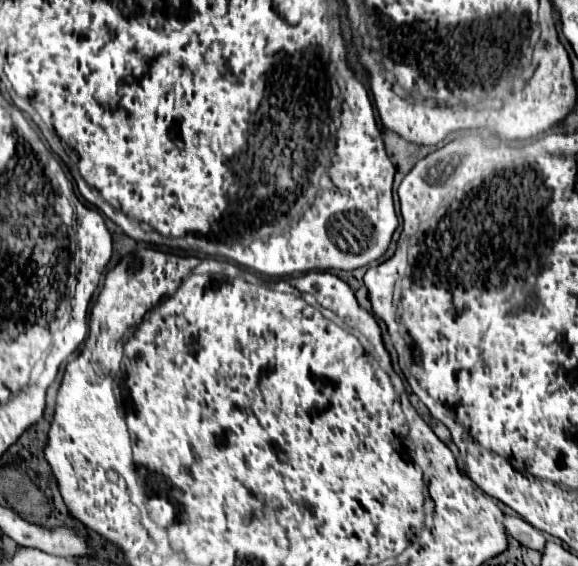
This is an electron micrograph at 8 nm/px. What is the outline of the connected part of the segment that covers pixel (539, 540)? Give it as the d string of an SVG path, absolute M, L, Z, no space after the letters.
M505 516L503 518L503 524L505 524L505 530L509 536L513 536L515 540L519 540L523 546L527 548L533 548L533 550L541 550L545 546L545 536L533 528L531 524L527 524L523 518L519 516Z

